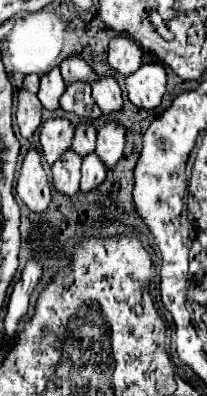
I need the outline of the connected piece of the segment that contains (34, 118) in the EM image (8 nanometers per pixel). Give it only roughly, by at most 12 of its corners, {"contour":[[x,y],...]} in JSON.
{"contour":[[30,74],[18,92],[16,122],[24,138],[42,124],[40,76]]}

